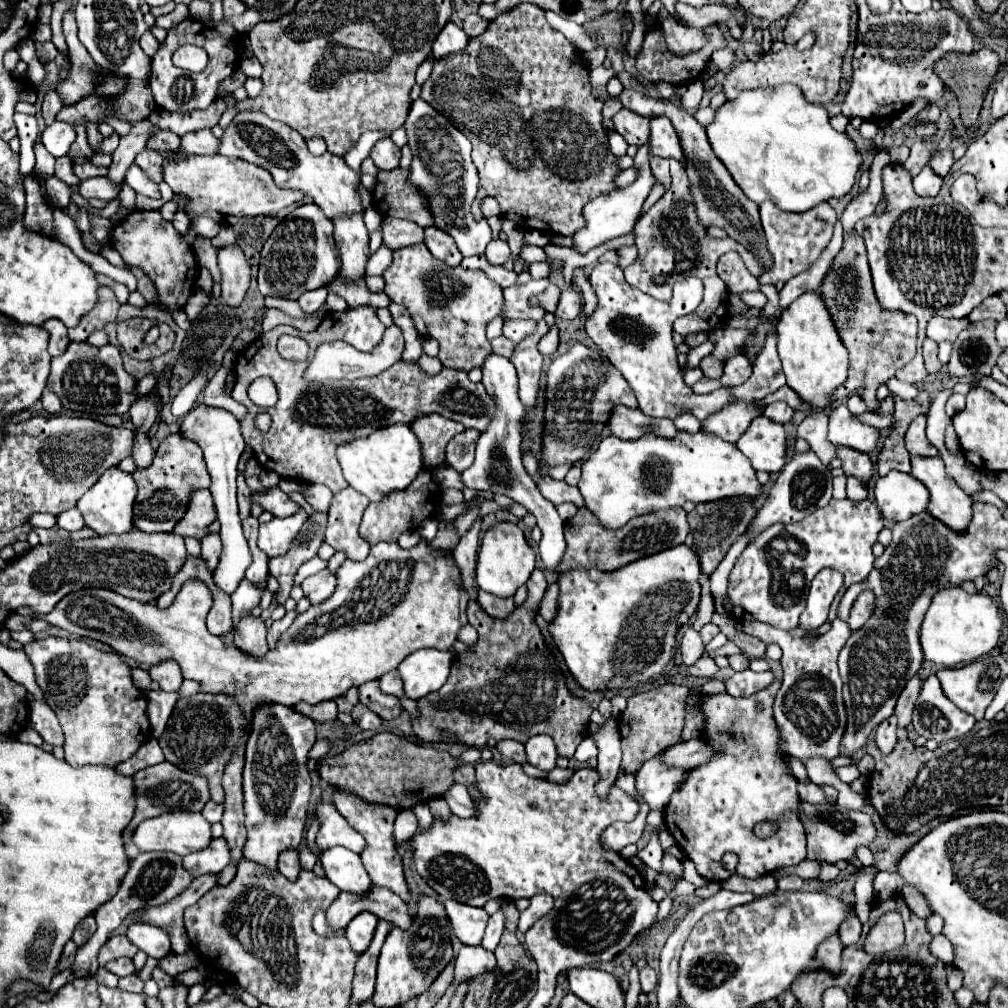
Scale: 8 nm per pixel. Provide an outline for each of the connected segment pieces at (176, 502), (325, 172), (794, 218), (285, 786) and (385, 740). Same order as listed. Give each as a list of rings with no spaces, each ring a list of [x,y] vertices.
[[[172,433],[166,439],[160,441],[156,449],[154,463],[148,469],[138,469],[132,475],[138,485],[138,497],[136,497],[136,529],[146,533],[172,533],[174,525],[184,517],[190,495],[196,489],[208,489],[210,487],[210,475],[202,457],[202,449],[186,441],[180,433]]]
[[[254,111],[238,113],[232,119],[226,133],[220,137],[218,155],[240,157],[244,161],[250,161],[254,165],[268,169],[278,187],[298,189],[298,191],[306,193],[324,211],[324,215],[332,221],[346,217],[346,215],[364,213],[362,201],[358,195],[360,175],[356,171],[352,171],[346,165],[346,161],[338,155],[332,155],[332,153],[324,153],[320,157],[312,155],[306,147],[306,141],[300,137],[300,133],[296,133],[282,121],[274,121],[274,119],[266,117],[264,113],[254,113]]]
[[[764,201],[760,203],[760,219],[762,219],[766,239],[768,239],[768,251],[774,257],[774,267],[760,277],[760,283],[776,285],[778,281],[786,283],[788,279],[806,271],[820,257],[820,253],[832,239],[836,213],[828,203],[820,203],[818,207],[806,213],[786,213],[778,209],[772,201]]]
[[[262,705],[252,715],[252,733],[246,745],[246,765],[244,765],[244,815],[248,839],[244,843],[244,859],[268,869],[276,871],[276,863],[280,853],[288,849],[298,849],[302,841],[302,833],[308,819],[310,805],[310,773],[306,769],[306,755],[316,741],[314,721],[288,709],[284,705]]]
[[[384,731],[376,733],[374,737],[362,743],[350,745],[344,753],[336,757],[326,759],[320,765],[320,777],[328,785],[342,791],[350,791],[366,803],[388,805],[392,809],[410,809],[416,803],[426,803],[430,799],[444,797],[446,791],[454,785],[452,771],[458,765],[460,765],[458,759],[454,759],[444,749],[412,745],[406,739]]]

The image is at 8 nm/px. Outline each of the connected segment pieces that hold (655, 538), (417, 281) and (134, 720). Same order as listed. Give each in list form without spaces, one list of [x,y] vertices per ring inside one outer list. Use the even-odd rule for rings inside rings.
[[[584,507],[584,509],[578,509],[578,513],[564,525],[566,553],[560,565],[556,567],[556,571],[564,573],[566,569],[572,569],[572,567],[598,567],[600,571],[614,571],[640,557],[648,557],[648,555],[666,551],[670,547],[682,545],[688,535],[688,529],[690,527],[686,521],[686,511],[682,507],[634,517],[632,521],[628,521],[624,527],[616,531],[604,529],[600,521],[596,521],[596,517]]]
[[[424,243],[394,251],[394,261],[386,269],[384,279],[384,293],[392,303],[404,305],[410,311],[416,331],[422,337],[432,337],[438,341],[438,359],[444,367],[466,373],[474,367],[482,369],[484,357],[492,353],[490,341],[486,339],[486,325],[490,319],[500,315],[504,305],[502,289],[494,281],[490,281],[482,271],[466,271],[460,265],[444,265],[444,261],[432,257]],[[424,267],[430,267],[430,271],[424,273]]]
[[[58,637],[38,639],[24,645],[36,669],[36,683],[44,689],[44,699],[56,713],[64,733],[64,759],[72,767],[110,765],[130,759],[150,737],[146,697],[132,683],[132,667],[118,655],[100,651],[84,641],[64,641]]]

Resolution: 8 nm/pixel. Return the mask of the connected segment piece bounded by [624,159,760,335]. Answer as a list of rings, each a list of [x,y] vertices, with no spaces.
[[[670,159],[670,171],[672,171],[670,189],[636,221],[634,245],[638,247],[638,257],[632,265],[624,269],[624,275],[626,281],[632,283],[636,289],[648,293],[654,299],[664,299],[664,301],[670,299],[674,281],[688,275],[700,277],[704,281],[704,299],[694,313],[676,319],[674,331],[680,335],[690,335],[700,331],[710,333],[714,327],[718,327],[724,321],[726,301],[728,301],[728,289],[716,273],[718,259],[728,251],[736,251],[746,261],[750,273],[760,273],[760,263],[740,243],[728,237],[716,239],[708,235],[708,229],[704,229],[700,225],[700,219],[696,217],[696,205],[692,205],[692,193],[688,193],[688,175],[684,167],[678,161]]]

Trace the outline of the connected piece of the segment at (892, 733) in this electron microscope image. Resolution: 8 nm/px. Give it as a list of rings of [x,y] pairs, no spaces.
[[[894,715],[878,725],[878,729],[874,733],[874,741],[882,753],[892,753],[892,749],[896,745],[896,729],[898,729],[898,725],[896,725]]]

